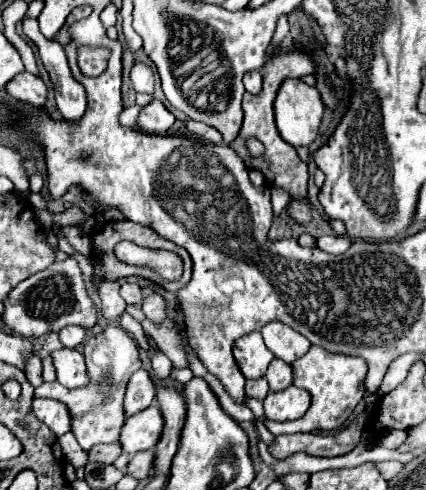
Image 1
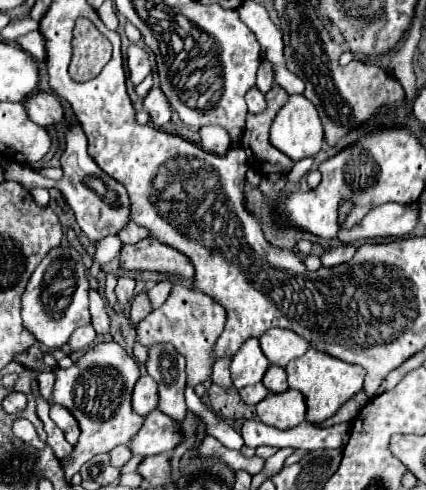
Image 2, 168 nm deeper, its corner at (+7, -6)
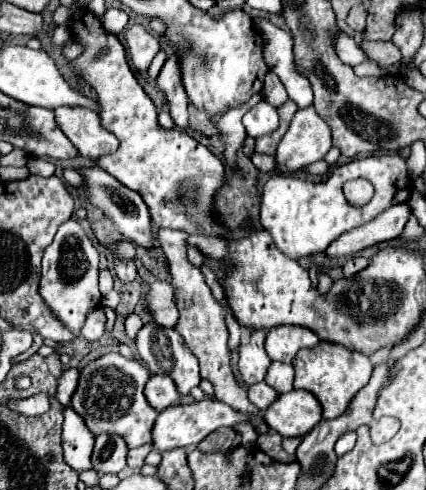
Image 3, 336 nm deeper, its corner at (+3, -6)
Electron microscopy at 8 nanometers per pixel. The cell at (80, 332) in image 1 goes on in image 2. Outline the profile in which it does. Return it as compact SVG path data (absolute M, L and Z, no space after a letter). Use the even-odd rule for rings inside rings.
M89 325L89 327L79 327L79 329L75 329L73 331L73 335L69 337L69 347L71 347L71 351L81 351L81 349L85 349L87 345L91 345L93 343L93 339L95 339L95 329Z

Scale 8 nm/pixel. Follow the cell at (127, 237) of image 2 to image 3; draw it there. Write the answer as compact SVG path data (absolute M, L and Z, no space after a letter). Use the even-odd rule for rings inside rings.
M159 229L159 233L157 233L157 241L169 261L173 287L177 291L177 307L179 307L181 317L179 317L179 323L175 325L175 329L183 335L189 349L197 355L199 365L201 365L201 377L209 379L213 383L215 399L233 407L235 411L241 411L243 415L261 417L261 411L257 407L253 407L247 399L247 387L241 387L231 371L231 361L229 361L231 353L227 347L229 331L225 325L225 309L215 301L211 289L205 283L203 273L195 265L189 263L187 237L189 237L189 233L179 231L179 229Z

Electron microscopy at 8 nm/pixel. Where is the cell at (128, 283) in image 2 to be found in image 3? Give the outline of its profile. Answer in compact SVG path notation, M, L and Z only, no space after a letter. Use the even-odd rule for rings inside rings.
M115 257L113 265L115 265L115 273L117 273L117 277L119 277L123 283L131 283L131 281L135 281L135 277L137 277L137 269L135 269L133 259L121 259L121 257Z

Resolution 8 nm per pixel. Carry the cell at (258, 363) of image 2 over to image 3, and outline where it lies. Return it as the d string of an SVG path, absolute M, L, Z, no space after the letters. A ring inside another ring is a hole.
M265 329L253 331L249 341L239 347L239 373L245 385L253 385L265 379L265 373L271 365L269 355L265 353Z

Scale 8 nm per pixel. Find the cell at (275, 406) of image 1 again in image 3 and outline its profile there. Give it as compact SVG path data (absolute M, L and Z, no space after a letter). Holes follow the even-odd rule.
M293 389L279 395L277 403L265 411L265 423L281 437L303 437L321 421L321 411L313 393Z

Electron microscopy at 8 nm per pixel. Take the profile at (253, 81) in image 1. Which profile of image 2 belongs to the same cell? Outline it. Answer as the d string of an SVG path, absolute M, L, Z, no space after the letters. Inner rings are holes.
M251 87L249 93L245 95L245 99L247 99L247 105L249 105L249 113L261 113L267 105L263 93L257 87Z

